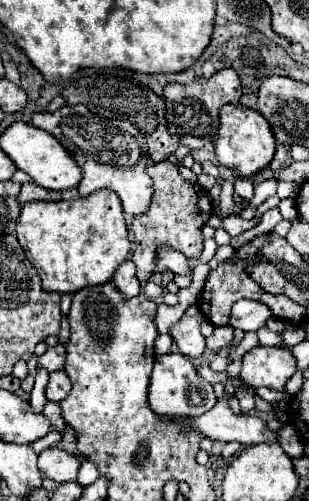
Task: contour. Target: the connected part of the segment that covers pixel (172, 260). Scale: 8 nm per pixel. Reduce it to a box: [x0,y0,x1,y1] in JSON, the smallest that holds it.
[154,247,192,275]

